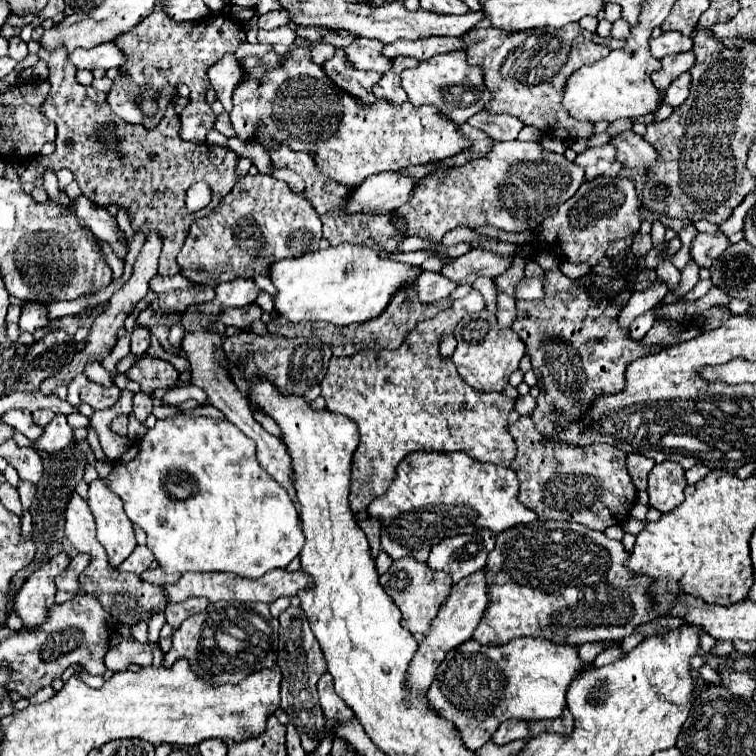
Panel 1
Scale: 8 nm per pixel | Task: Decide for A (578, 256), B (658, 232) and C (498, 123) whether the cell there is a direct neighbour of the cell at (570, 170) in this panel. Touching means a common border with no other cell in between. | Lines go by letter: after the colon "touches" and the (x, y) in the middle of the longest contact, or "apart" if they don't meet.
A: touches (561, 205)
B: apart
C: touches (504, 140)

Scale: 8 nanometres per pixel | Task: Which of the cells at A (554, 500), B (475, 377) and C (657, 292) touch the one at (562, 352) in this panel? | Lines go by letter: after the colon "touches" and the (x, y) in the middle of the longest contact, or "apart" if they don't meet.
A: touches (535, 427)
B: touches (520, 338)
C: touches (616, 320)

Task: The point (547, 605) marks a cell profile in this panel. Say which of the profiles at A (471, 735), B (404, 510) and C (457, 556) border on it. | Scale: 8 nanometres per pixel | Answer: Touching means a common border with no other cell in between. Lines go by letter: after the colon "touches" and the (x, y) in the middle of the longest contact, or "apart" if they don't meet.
A: touches (524, 636)
B: touches (517, 525)
C: touches (490, 550)

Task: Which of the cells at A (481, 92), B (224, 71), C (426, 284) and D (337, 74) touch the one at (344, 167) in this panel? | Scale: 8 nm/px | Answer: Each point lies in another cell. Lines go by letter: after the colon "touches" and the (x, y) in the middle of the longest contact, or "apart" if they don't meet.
A: touches (435, 108)
B: touches (237, 85)
C: apart
D: touches (345, 90)

